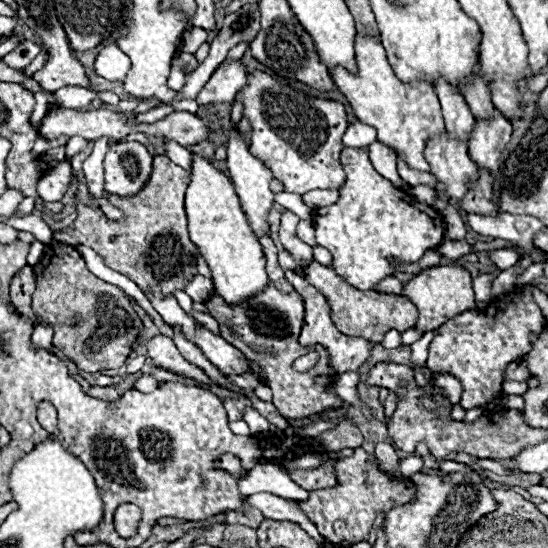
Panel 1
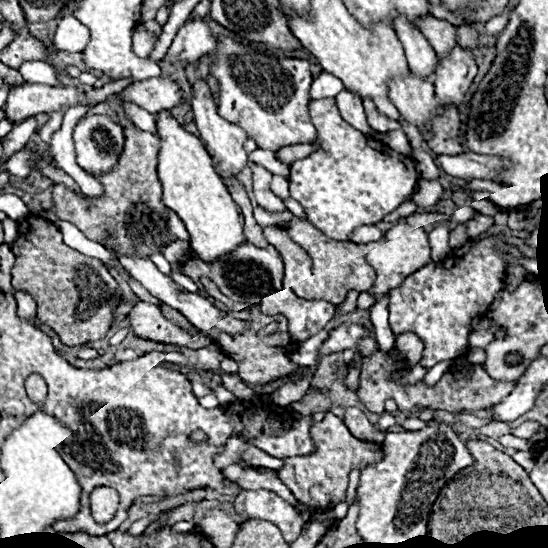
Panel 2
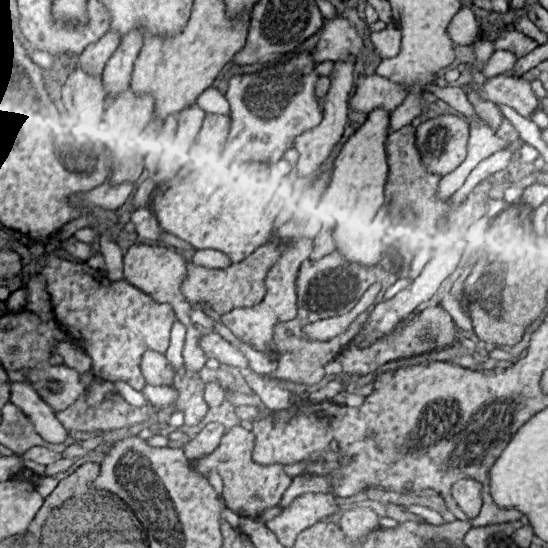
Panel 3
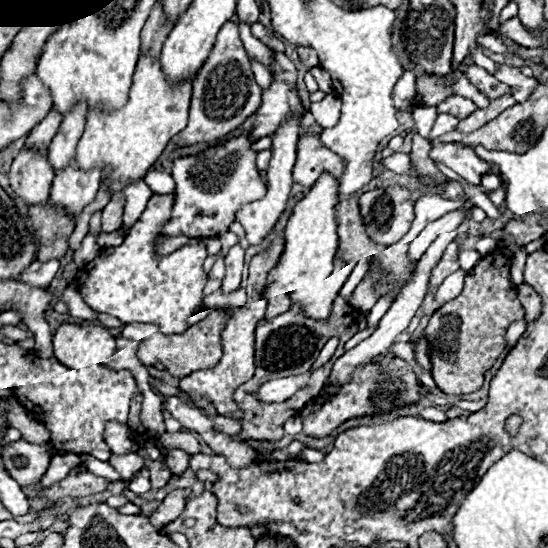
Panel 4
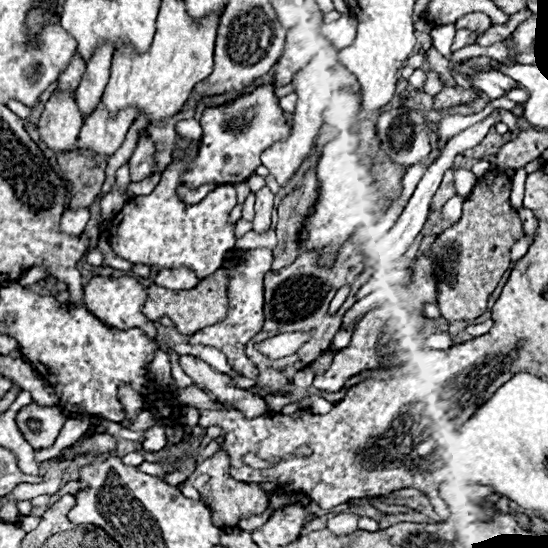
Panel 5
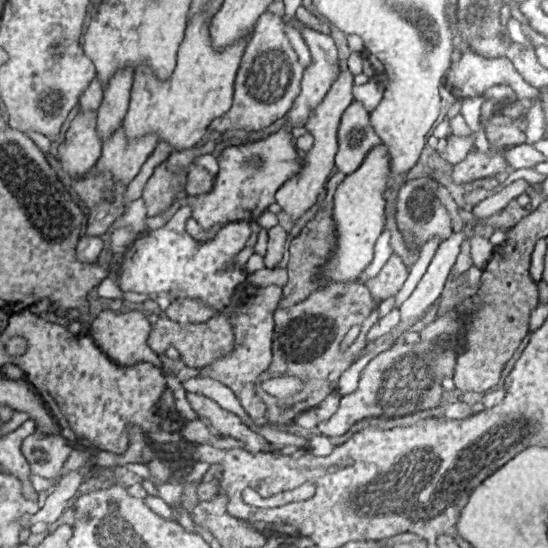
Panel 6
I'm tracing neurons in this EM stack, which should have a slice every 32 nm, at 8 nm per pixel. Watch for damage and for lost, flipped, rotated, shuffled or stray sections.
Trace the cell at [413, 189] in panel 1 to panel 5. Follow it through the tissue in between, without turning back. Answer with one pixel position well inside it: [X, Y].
[111, 205]

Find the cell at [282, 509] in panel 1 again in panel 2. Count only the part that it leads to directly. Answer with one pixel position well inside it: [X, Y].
[255, 479]

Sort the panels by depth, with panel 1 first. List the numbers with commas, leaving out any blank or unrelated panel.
1, 2, 3, 4, 5, 6

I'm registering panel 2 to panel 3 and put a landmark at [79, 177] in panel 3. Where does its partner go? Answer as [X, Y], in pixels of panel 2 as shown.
[488, 143]

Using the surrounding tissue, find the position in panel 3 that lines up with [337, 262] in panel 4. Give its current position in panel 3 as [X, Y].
[388, 194]

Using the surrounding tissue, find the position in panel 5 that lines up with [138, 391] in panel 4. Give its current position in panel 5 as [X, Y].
[147, 349]

